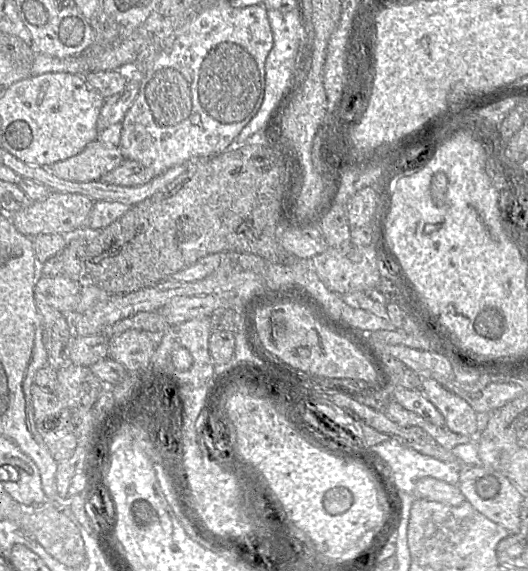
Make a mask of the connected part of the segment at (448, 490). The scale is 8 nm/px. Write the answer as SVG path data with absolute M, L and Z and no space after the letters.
M424 477L416 482L414 498L437 501L450 506L459 506L466 500L457 485L433 477Z

